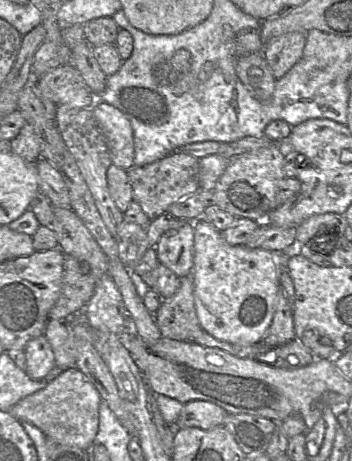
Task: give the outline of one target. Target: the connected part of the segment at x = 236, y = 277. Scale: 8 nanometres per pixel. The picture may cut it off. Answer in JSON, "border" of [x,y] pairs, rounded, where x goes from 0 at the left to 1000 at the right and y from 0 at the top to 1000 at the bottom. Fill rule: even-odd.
{"border":[[[577,471],[548,479],[551,570],[545,605],[557,683],[577,716],[665,746],[741,742],[764,711],[793,629],[795,547],[651,531]]]}

